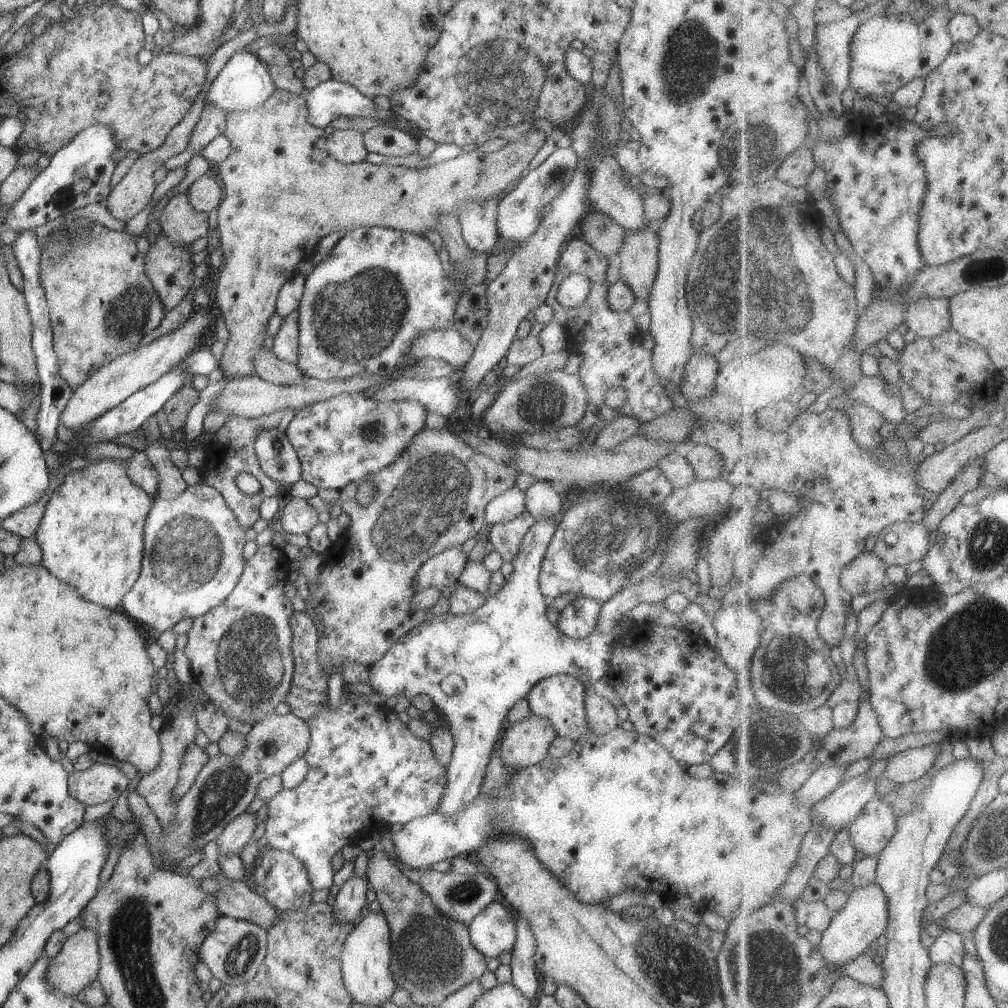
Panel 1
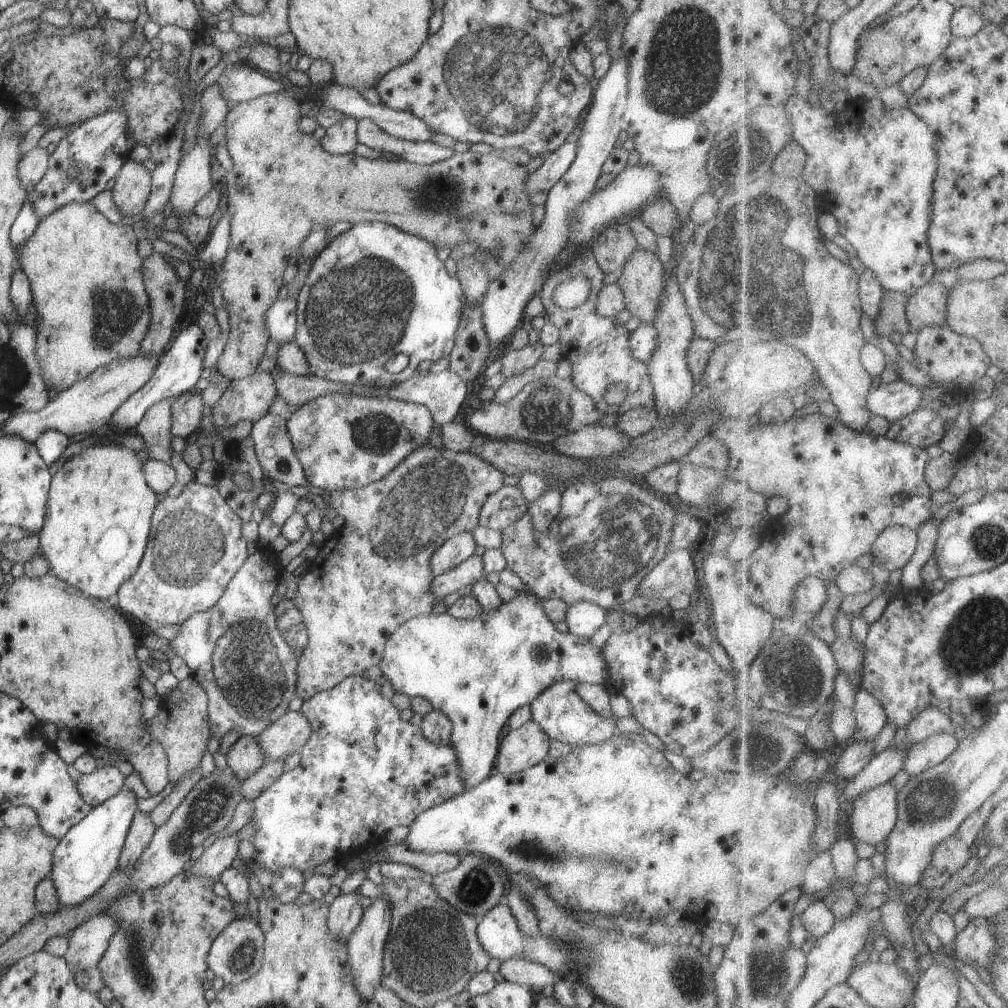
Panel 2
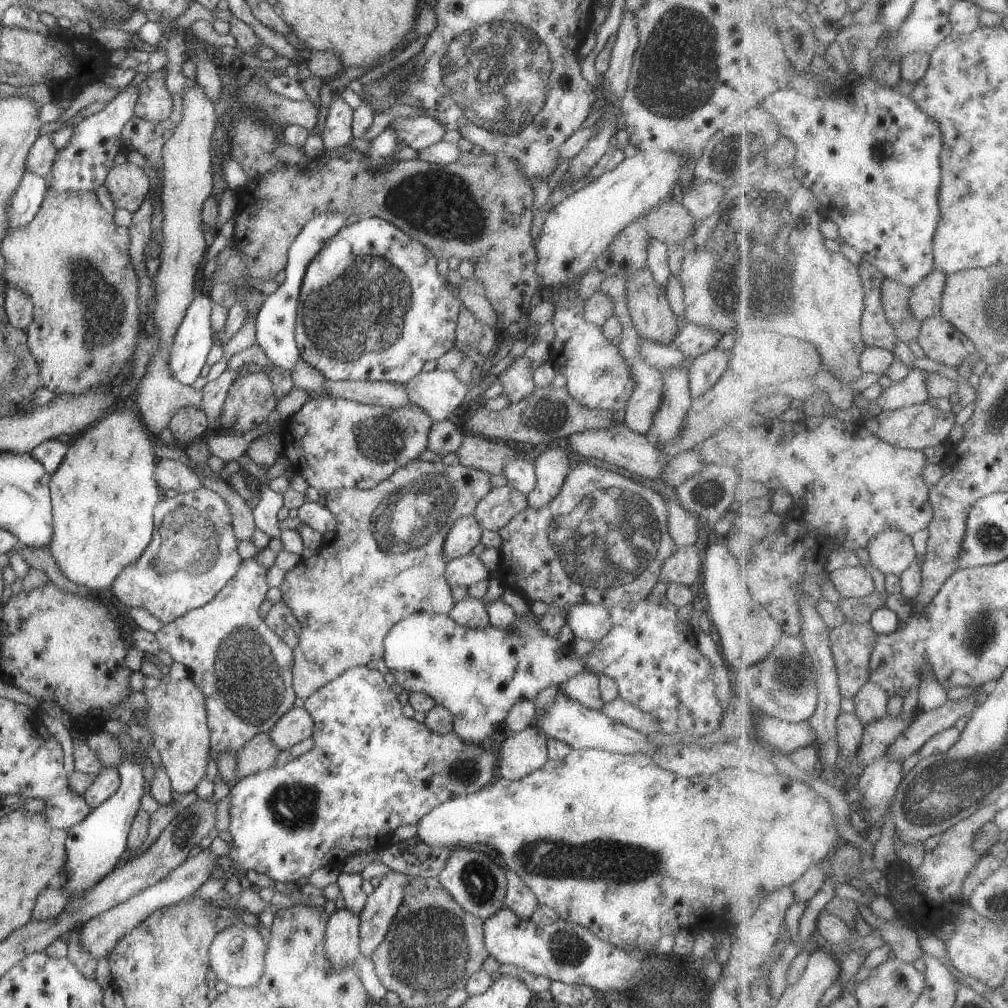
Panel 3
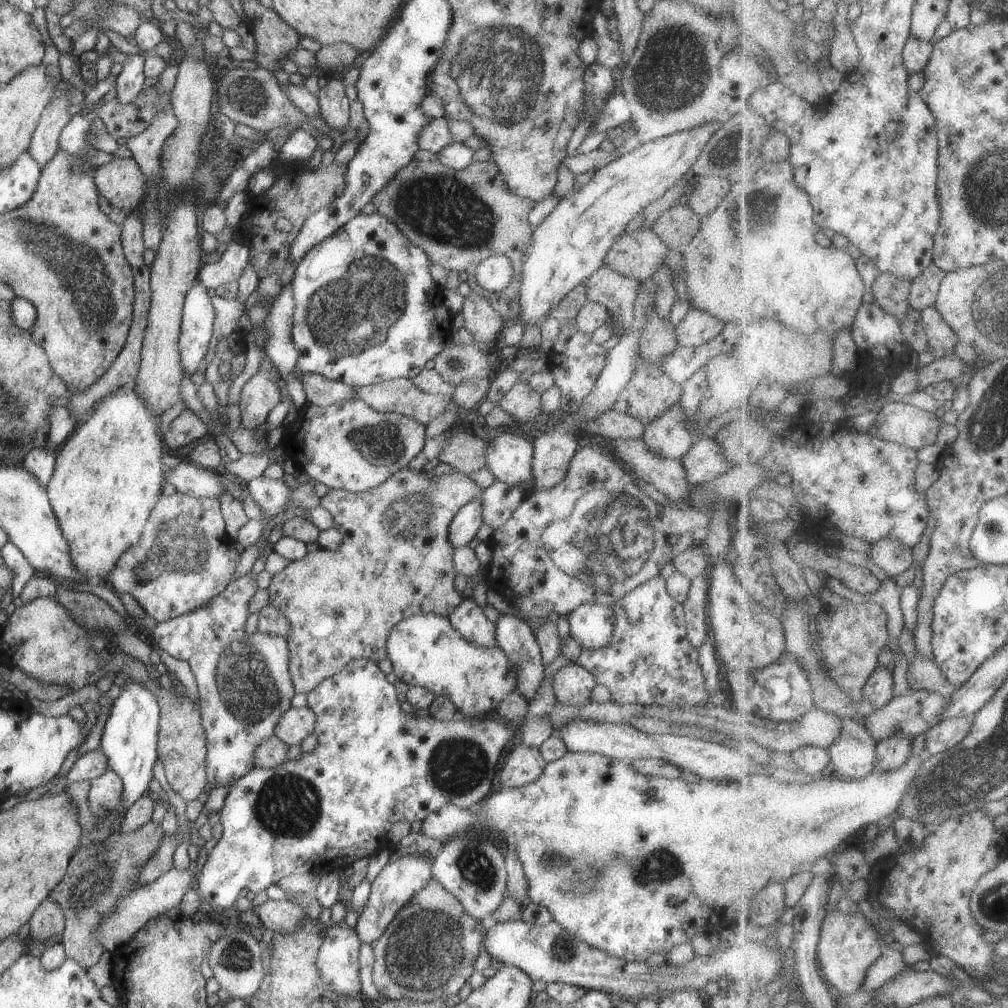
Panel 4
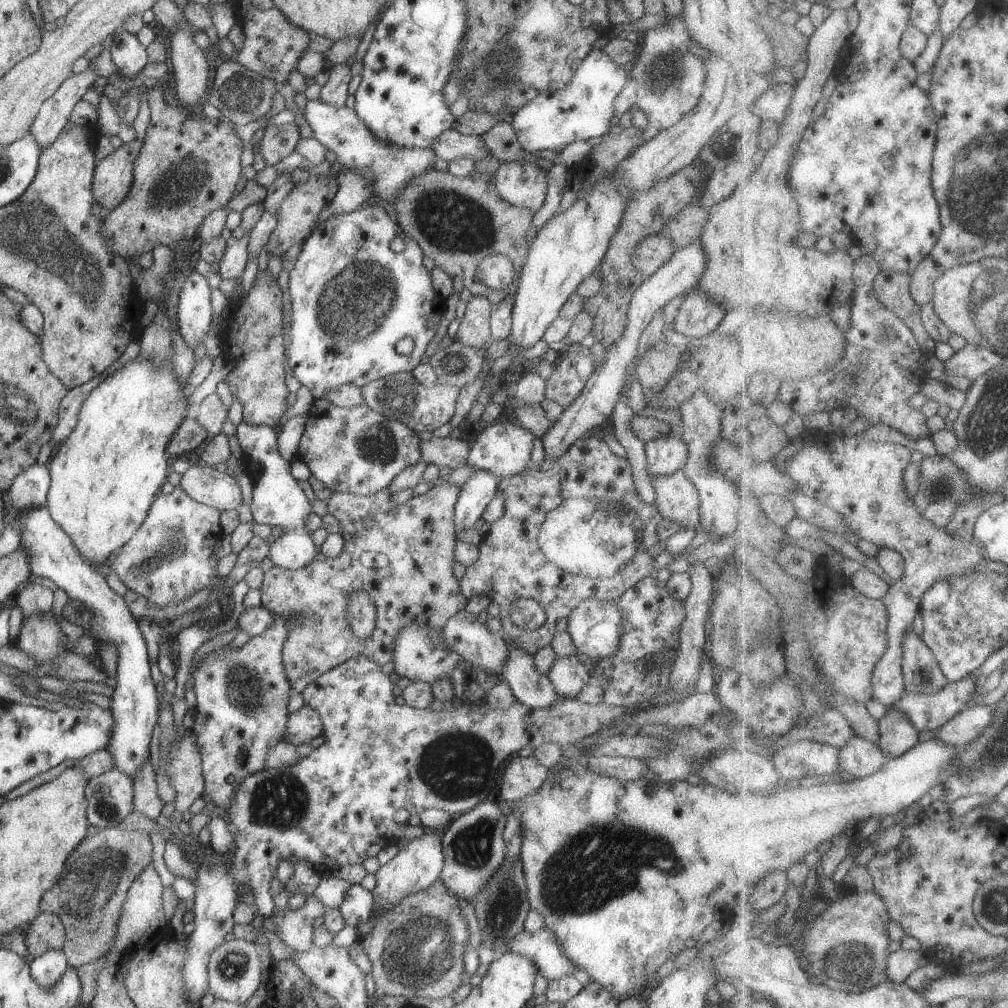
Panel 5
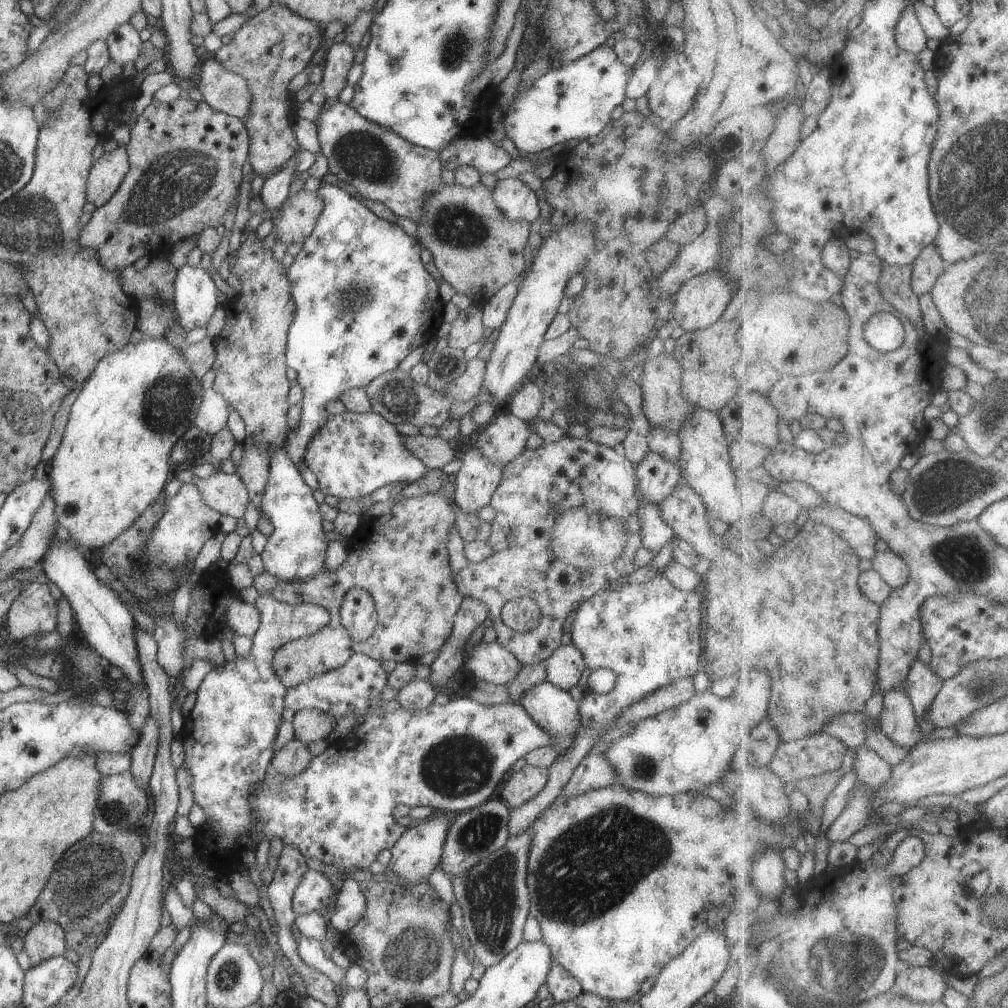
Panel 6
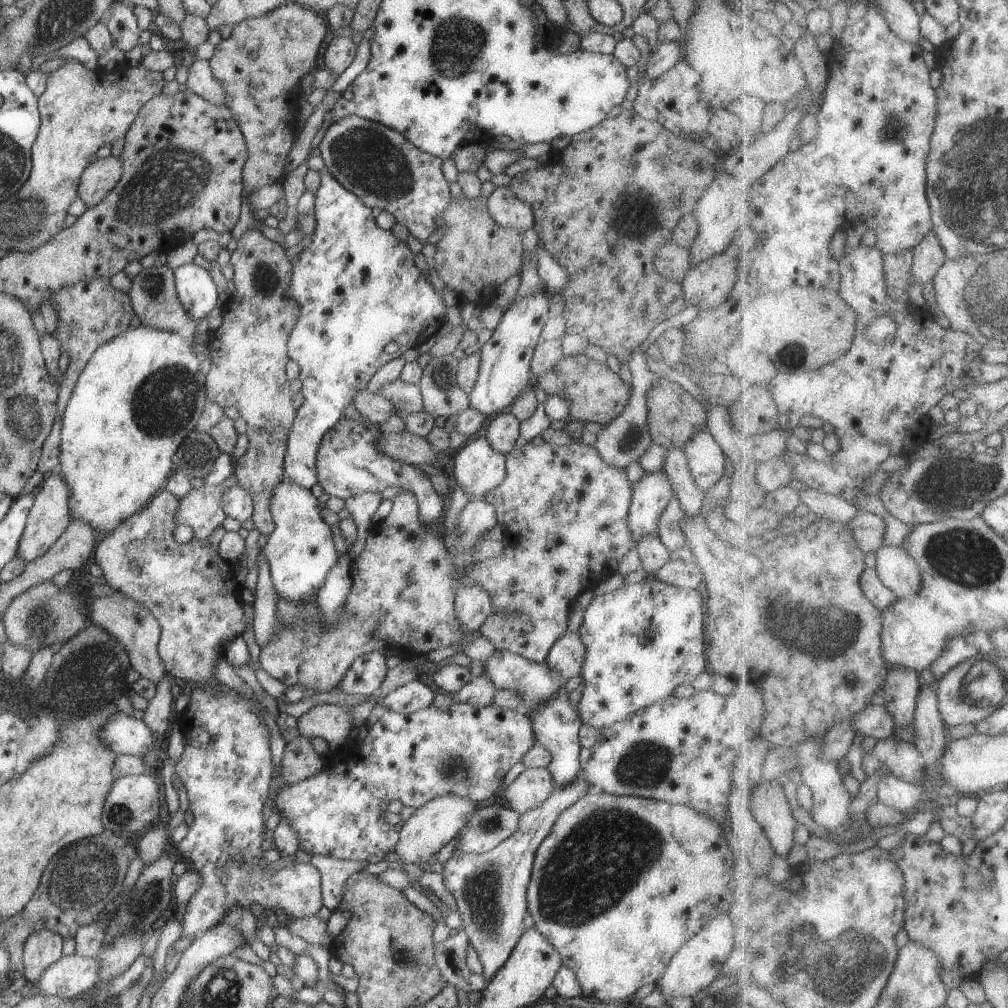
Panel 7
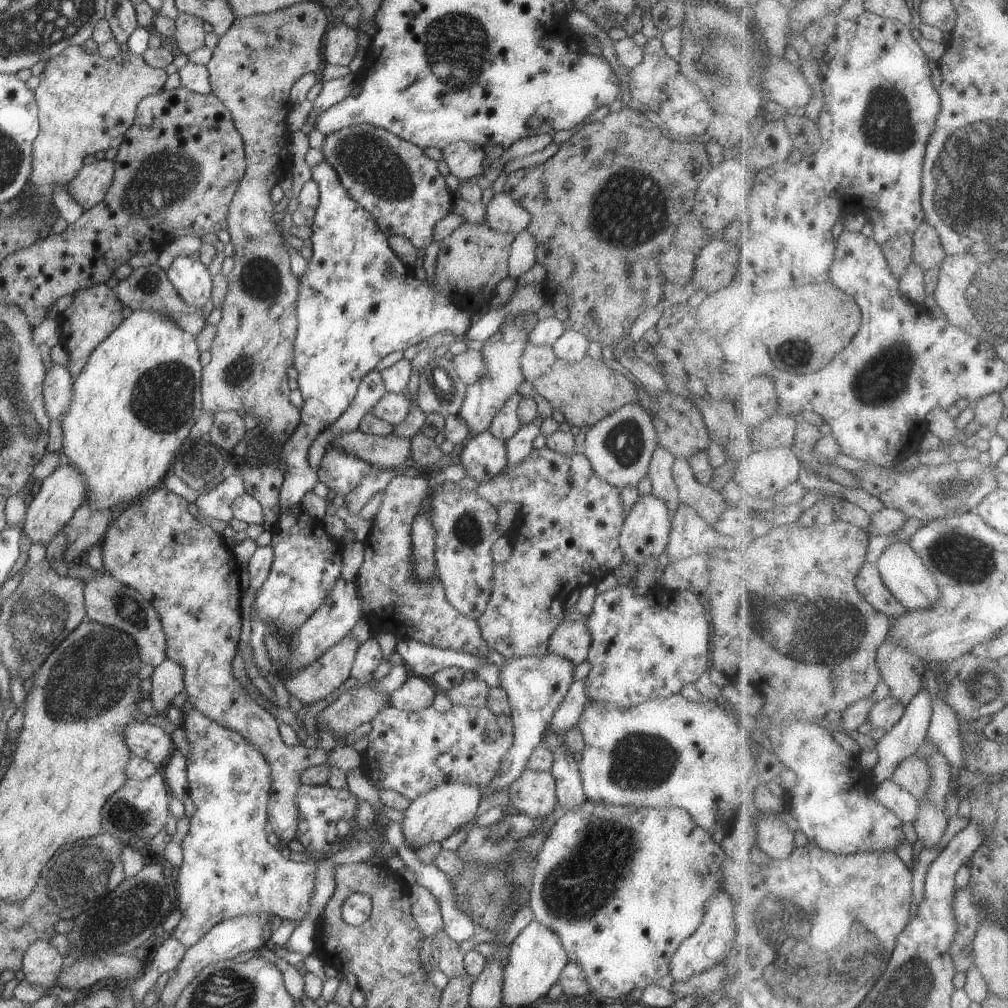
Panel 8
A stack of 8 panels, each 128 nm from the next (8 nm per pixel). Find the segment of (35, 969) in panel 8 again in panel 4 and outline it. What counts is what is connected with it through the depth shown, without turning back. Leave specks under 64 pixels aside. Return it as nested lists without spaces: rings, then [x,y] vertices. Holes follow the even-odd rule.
[[[50,897],[45,898],[32,913],[28,926],[32,942],[48,945],[59,941],[66,926],[64,911],[60,908],[59,902],[53,901]]]

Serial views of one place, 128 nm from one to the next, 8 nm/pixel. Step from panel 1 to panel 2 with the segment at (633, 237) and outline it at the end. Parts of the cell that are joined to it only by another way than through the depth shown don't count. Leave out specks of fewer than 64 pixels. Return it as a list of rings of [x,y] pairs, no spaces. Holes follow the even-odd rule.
[[[638,247],[624,270],[619,274],[618,286],[624,294],[625,308],[641,324],[656,322],[660,298],[664,292],[665,270],[660,258]]]

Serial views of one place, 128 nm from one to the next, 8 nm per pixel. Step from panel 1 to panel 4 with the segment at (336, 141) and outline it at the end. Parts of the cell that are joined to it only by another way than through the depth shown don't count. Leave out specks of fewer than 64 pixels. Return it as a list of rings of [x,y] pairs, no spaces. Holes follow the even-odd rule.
[[[332,79],[316,93],[320,105],[319,114],[332,130],[341,133],[349,124],[351,109],[351,102],[344,93],[345,87],[342,81]]]

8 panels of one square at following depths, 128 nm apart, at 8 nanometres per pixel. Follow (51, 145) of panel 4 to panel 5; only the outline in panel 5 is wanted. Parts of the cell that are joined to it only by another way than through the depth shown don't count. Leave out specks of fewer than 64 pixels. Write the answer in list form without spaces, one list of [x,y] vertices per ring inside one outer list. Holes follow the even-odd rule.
[[[91,67],[84,72],[68,77],[58,90],[45,100],[36,115],[30,132],[35,136],[41,150],[48,148],[69,124],[74,107],[99,76]]]

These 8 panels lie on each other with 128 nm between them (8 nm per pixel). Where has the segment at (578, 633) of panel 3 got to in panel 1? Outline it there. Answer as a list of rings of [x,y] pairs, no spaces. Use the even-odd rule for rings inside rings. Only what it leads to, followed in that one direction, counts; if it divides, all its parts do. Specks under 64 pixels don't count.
[[[577,597],[569,606],[560,611],[557,630],[572,639],[589,637],[598,626],[598,618],[602,612],[602,603]]]

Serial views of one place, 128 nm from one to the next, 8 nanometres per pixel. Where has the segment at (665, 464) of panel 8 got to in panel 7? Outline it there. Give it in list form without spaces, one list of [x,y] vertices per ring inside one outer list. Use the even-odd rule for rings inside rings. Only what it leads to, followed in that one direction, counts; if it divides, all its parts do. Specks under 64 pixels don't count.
[[[673,497],[673,502],[664,509],[657,532],[664,546],[669,550],[670,554],[680,548],[686,548],[687,540],[679,525],[679,520],[683,517],[683,510],[677,502],[677,498]]]

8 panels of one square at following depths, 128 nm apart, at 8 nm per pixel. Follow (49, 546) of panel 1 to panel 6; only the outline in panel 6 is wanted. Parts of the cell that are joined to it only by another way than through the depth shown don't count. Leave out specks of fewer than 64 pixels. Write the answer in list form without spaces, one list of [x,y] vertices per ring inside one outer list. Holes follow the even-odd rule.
[[[143,337],[140,342],[126,344],[96,362],[96,368],[71,405],[60,447],[52,458],[50,474],[46,475],[52,485],[58,524],[67,539],[76,542],[82,550],[101,550],[163,496],[172,478],[172,449],[193,426],[204,394],[182,350],[172,346],[165,337]]]

